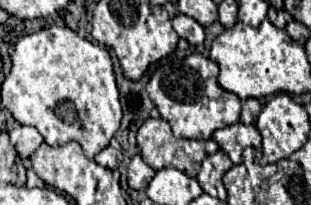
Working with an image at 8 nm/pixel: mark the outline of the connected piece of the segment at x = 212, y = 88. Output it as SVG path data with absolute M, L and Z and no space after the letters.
M191 52L183 58L169 56L161 60L149 78L147 94L157 106L163 120L167 120L177 138L201 138L209 140L213 130L239 122L241 102L235 94L221 90L217 84L219 66L211 58L199 52Z

